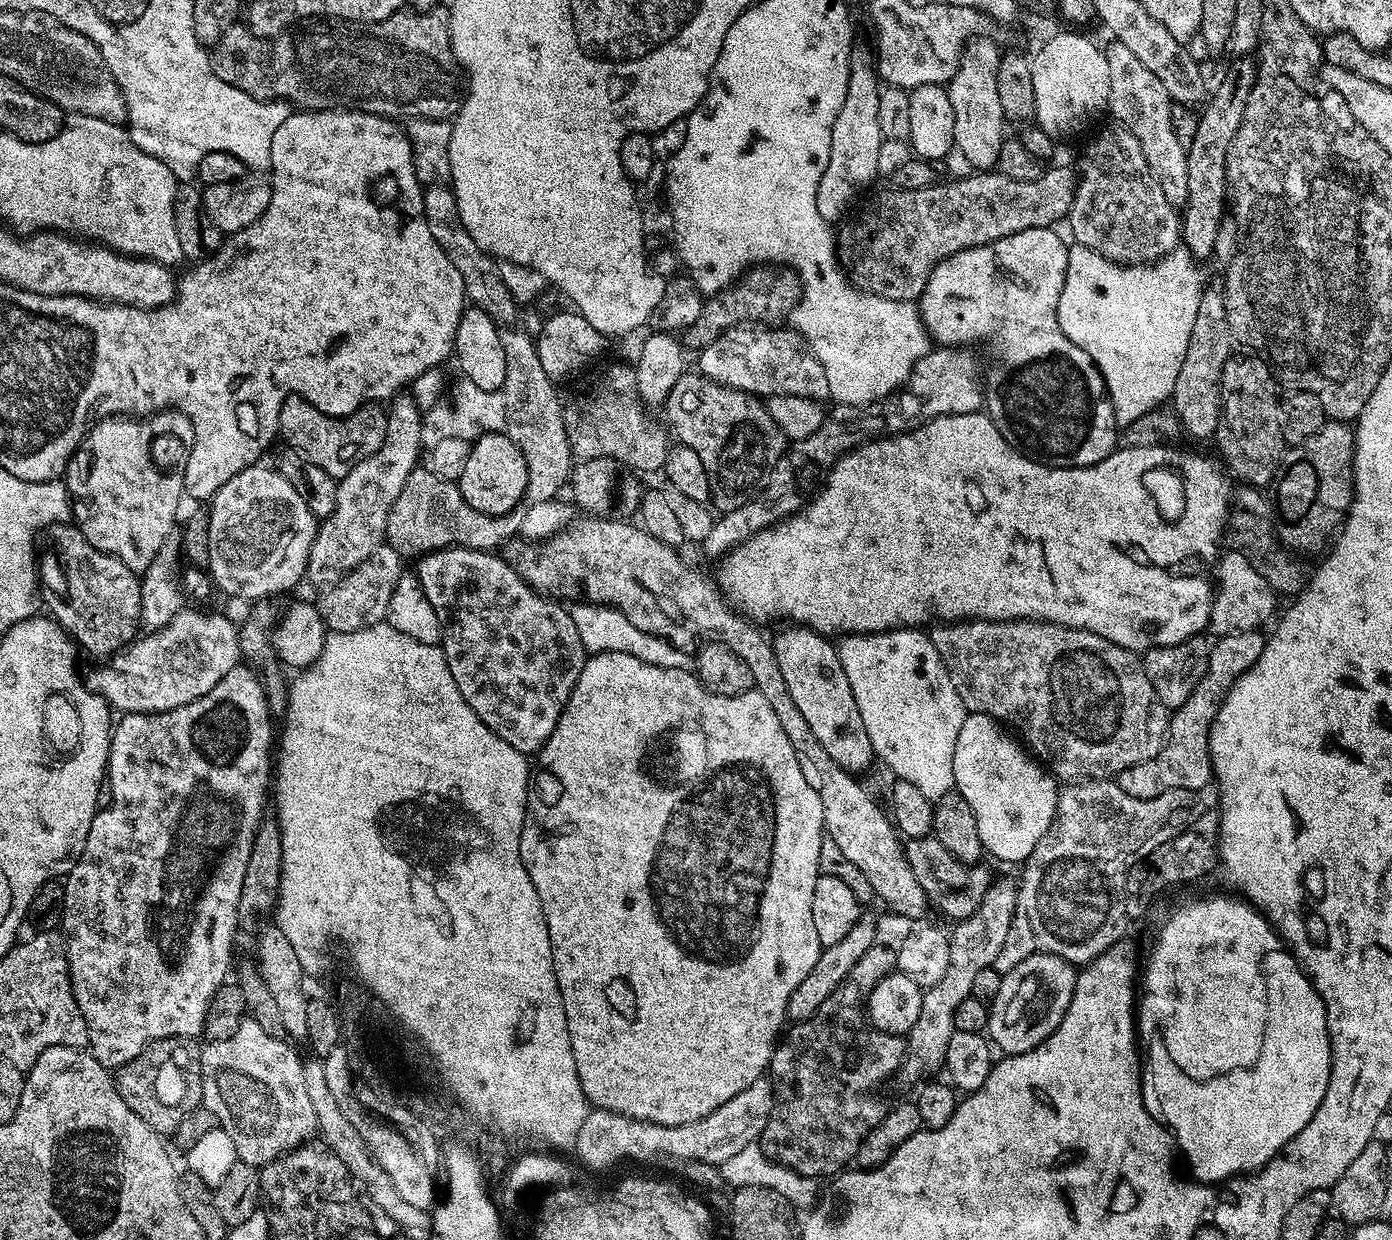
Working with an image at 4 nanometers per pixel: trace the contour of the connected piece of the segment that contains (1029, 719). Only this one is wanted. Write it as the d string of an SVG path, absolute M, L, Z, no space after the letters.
M965 618L955 622L937 623L931 629L930 635L934 650L938 650L942 662L950 674L950 682L954 682L954 690L958 690L958 698L962 698L965 709L968 712L986 714L1009 729L1017 728L1021 736L1019 739L1026 745L1027 751L1047 771L1051 772L1057 781L1079 782L1115 778L1122 770L1126 770L1130 766L1138 766L1157 756L1166 743L1170 719L1169 709L1164 708L1158 694L1154 694L1154 686L1150 686L1150 678L1146 678L1143 659L1137 653L1131 652L1129 648L1118 646L1093 632L1061 624L1051 624L1045 620L969 620Z

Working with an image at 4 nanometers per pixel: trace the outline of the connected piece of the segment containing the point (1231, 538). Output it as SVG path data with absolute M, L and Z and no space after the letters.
M1240 486L1235 489L1234 503L1228 514L1226 531L1223 533L1223 543L1231 551L1242 554L1262 578L1270 585L1273 592L1281 597L1295 598L1300 595L1306 583L1306 571L1298 561L1292 560L1293 553L1280 543L1276 534L1276 518L1273 505L1267 495L1263 496L1256 486Z

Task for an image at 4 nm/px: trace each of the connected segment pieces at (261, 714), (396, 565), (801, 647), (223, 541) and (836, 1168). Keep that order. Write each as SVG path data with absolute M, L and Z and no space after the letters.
M237 666L214 686L202 698L194 698L194 702L186 702L186 706L178 706L174 710L165 712L126 712L115 721L112 730L112 741L110 742L110 754L108 755L108 774L106 777L106 796L112 801L101 807L97 811L94 822L90 822L90 834L86 834L86 846L82 850L79 860L73 864L72 869L66 873L66 879L63 881L64 886L64 915L62 917L62 935L64 937L64 946L68 949L68 977L72 983L72 993L78 1002L78 1010L88 1027L88 1043L92 1057L96 1059L103 1068L109 1070L118 1070L126 1062L130 1062L143 1050L148 1044L153 1044L156 1040L168 1040L172 1036L183 1036L185 1038L196 1038L203 1033L204 1019L207 1016L208 1005L215 998L216 993L223 987L229 979L228 967L232 964L232 939L238 933L238 902L242 894L242 878L246 878L246 862L250 862L250 850L254 846L254 838L261 820L265 819L264 803L270 800L270 777L274 772L274 732L272 736L272 720L274 714L268 709L268 699L264 693L264 681L251 667Z
M385 542L369 560L362 562L353 572L347 572L340 581L321 595L324 596L321 600L318 600L325 629L333 632L353 632L385 623L390 598L394 595L394 586L398 586L398 578L406 572L403 563L405 564L405 561L400 553L395 552Z
M784 627L788 628L771 637L772 649L774 658L778 658L778 670L782 670L786 690L790 690L790 698L794 698L794 706L798 706L810 730L814 730L814 738L818 738L822 750L826 750L838 766L861 774L874 764L874 757L862 714L858 714L858 702L854 702L854 690L850 690L846 670L842 670L837 645L812 628Z
M253 466L242 470L238 474L234 474L234 478L230 478L230 482L226 482L226 486L222 486L211 498L207 505L209 514L209 564L207 571L210 573L210 580L213 585L216 584L228 596L237 596L240 600L248 600L247 602L255 602L265 598L279 597L279 592L288 592L295 586L299 580L305 579L308 570L308 559L310 558L310 546L316 537L316 529L318 527L318 518L310 510L310 506L306 506L306 502L302 498L302 494L298 494L298 490L294 490L294 486L290 486L290 482L275 467L260 468L261 466Z
M884 942L870 946L870 950L866 950L866 954L862 954L862 958L858 958L857 964L850 969L850 974L842 978L838 990L834 990L834 994L818 1006L809 1020L793 1023L792 1029L789 1027L776 1045L770 1065L772 1113L758 1143L773 1160L792 1168L799 1175L832 1178L847 1169L856 1159L859 1144L885 1116L886 1104L884 1106L872 1091L883 1080L899 1073L906 1055L906 1040L903 1036L892 1036L875 1028L868 1021L866 1001L868 991L894 971L897 971L896 948L887 948Z

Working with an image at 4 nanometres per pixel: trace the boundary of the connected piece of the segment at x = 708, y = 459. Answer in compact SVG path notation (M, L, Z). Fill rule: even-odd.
M685 371L684 376L678 378L678 382L674 382L674 390L670 390L670 394L664 400L662 411L668 415L666 424L674 433L675 439L690 446L694 454L702 458L702 466L706 466L706 478L710 478L710 504L717 513L736 510L755 498L767 482L775 464L784 456L786 438L774 422L774 418L770 418L767 403L751 392L728 388L724 384L707 380L699 371Z

